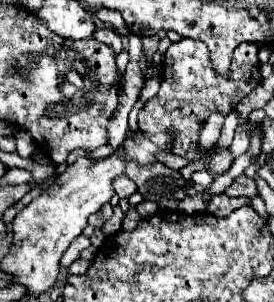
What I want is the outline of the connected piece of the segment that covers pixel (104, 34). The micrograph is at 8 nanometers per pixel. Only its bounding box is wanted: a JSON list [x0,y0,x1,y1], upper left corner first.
[93,27,123,53]

